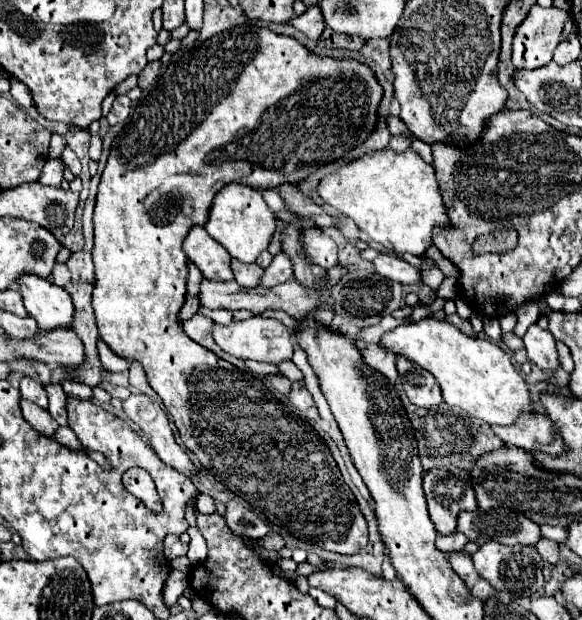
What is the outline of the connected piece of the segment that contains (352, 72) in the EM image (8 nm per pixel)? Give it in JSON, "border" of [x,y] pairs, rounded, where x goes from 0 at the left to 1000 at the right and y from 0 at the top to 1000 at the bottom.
{"border":[[[433,39],[402,42],[392,52],[371,55],[371,58],[364,58],[364,61],[357,61],[357,65],[351,65],[351,68],[330,74],[330,77],[320,77],[320,81],[299,87],[296,100],[289,103],[282,119],[237,161],[237,168],[234,168],[227,187],[220,190],[216,203],[192,226],[192,242],[189,242],[179,281],[172,287],[168,316],[165,316],[165,335],[162,335],[162,403],[158,403],[158,416],[162,416],[162,429],[165,429],[165,458],[162,458],[162,474],[158,474],[158,497],[162,497],[162,506],[165,506],[165,523],[168,523],[168,532],[172,532],[172,545],[206,577],[213,577],[220,584],[241,584],[244,587],[244,594],[247,594],[247,600],[254,606],[254,619],[278,642],[282,655],[296,668],[299,684],[306,690],[306,700],[309,700],[316,719],[337,732],[344,748],[371,771],[371,777],[381,784],[381,790],[399,806],[409,806],[409,810],[416,810],[416,816],[426,816],[430,823],[436,823],[436,829],[443,829],[447,835],[454,835],[454,842],[460,842],[467,858],[481,861],[491,871],[498,871],[498,865],[502,865],[502,868],[509,868],[515,874],[540,877],[540,881],[550,881],[557,887],[595,894],[595,897],[612,894],[612,887],[622,887],[632,877],[632,845],[629,845],[629,839],[625,839],[625,832],[622,832],[622,826],[615,819],[615,810],[612,810],[605,790],[588,774],[588,765],[581,758],[577,742],[570,739],[560,716],[550,710],[546,697],[522,674],[502,668],[498,658],[485,645],[478,645],[454,623],[450,613],[443,613],[433,603],[405,594],[402,587],[375,577],[361,565],[351,565],[351,558],[344,558],[340,552],[323,545],[323,539],[316,539],[313,519],[309,519],[309,510],[306,510],[309,494],[316,490],[320,445],[323,445],[320,410],[313,403],[313,390],[316,390],[316,384],[320,384],[320,377],[326,374],[330,365],[351,365],[368,316],[388,297],[409,294],[409,297],[419,297],[419,300],[430,300],[430,303],[440,303],[440,306],[478,303],[478,300],[485,300],[491,294],[512,297],[529,281],[546,274],[550,268],[591,255],[605,239],[619,235],[622,223],[629,229],[632,216],[639,216],[639,210],[646,206],[649,171],[656,165],[656,152],[660,152],[660,142],[653,139],[643,110],[632,106],[632,103],[622,103],[622,100],[612,100],[612,97],[553,94],[553,90],[533,84],[512,65],[505,65],[498,58],[474,55],[474,52],[467,52],[467,48],[454,45],[454,42],[433,42]]]}

